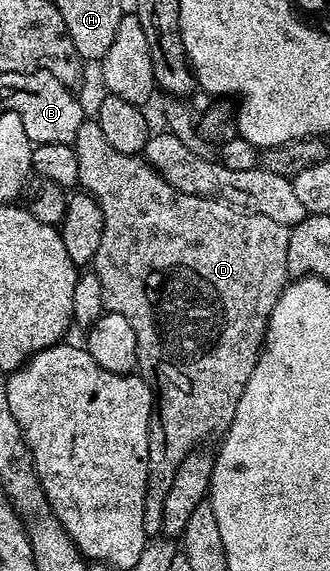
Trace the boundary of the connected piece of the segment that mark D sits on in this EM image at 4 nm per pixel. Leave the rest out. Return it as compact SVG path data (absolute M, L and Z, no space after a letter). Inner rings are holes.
M84 121L81 129L77 129L77 137L73 144L77 153L77 169L82 190L92 195L101 205L101 213L105 221L105 229L101 233L101 245L95 254L93 270L101 281L101 297L107 311L121 313L129 325L133 325L133 334L137 337L137 368L138 374L151 386L153 392L153 426L149 433L149 473L145 489L145 505L143 506L143 528L148 537L155 537L163 530L161 513L163 502L169 493L169 485L173 485L173 477L177 477L177 465L185 461L191 451L196 450L210 435L218 436L226 432L227 426L233 421L233 413L237 413L237 401L241 401L241 393L245 393L245 385L249 381L249 373L253 373L259 352L263 349L263 338L267 336L269 317L281 297L283 288L288 286L287 254L289 253L290 227L279 227L277 233L267 231L269 224L263 215L254 215L248 211L239 211L220 199L206 199L200 195L181 193L173 189L159 176L158 171L151 168L150 163L139 155L117 153L109 141L105 141L105 133L101 133L98 122ZM247 227L247 235L241 232Z

